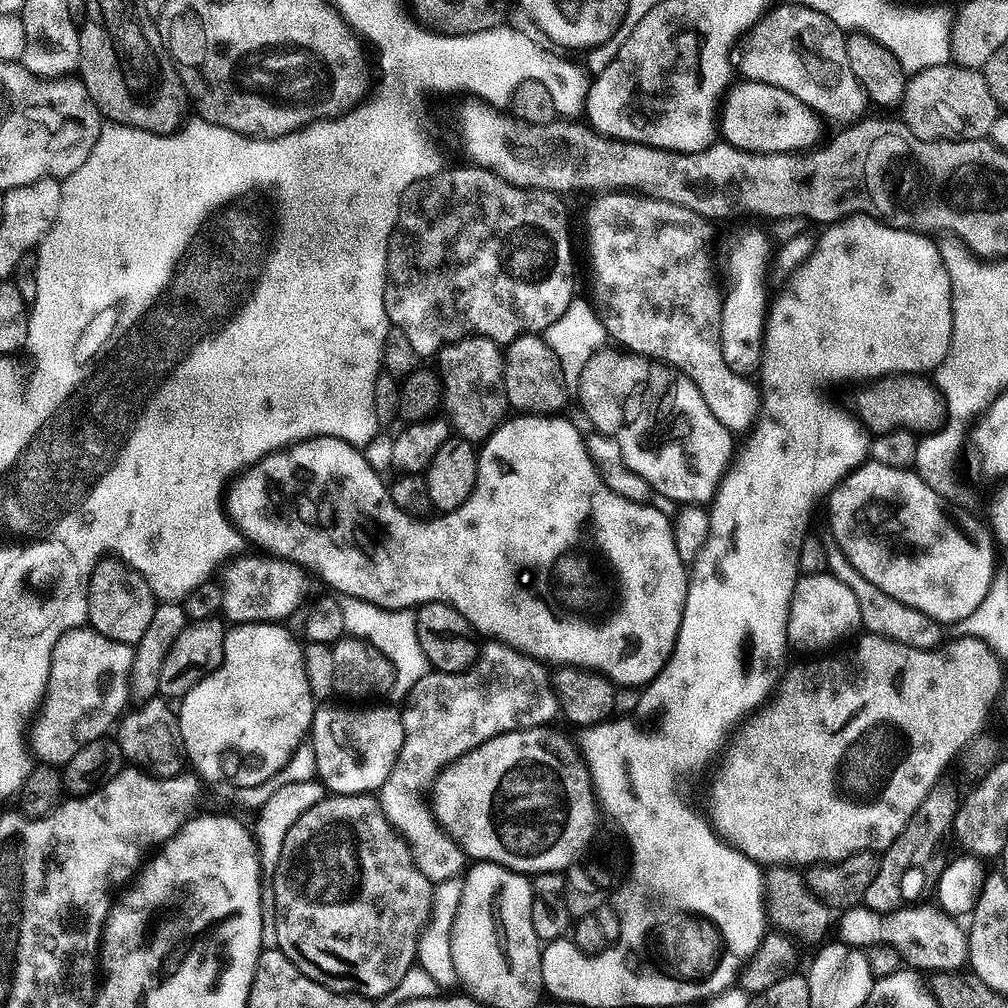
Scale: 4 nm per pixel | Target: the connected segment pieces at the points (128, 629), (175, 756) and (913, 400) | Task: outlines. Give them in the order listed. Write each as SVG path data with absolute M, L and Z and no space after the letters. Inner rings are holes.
M101 558L94 566L88 587L86 620L98 634L114 642L135 646L142 634L146 634L146 626L150 626L150 618L154 618L157 603L146 578L142 578L142 574L135 572L125 561Z
M164 698L137 703L136 709L133 707L125 711L114 728L116 745L122 750L125 761L145 770L153 770L159 776L173 775L182 768L184 743L180 733L180 717L177 709L168 704L171 703Z
M897 372L869 379L859 386L861 388L856 392L854 416L872 434L891 432L892 429L899 427L922 434L935 429L941 423L940 416L942 420L946 412L943 397L933 381L924 374Z

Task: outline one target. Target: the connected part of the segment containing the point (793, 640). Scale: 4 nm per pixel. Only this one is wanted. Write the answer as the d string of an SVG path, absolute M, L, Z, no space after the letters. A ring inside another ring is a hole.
M827 570L809 572L797 579L788 611L788 643L795 651L797 648L800 652L808 652L804 654L827 653L832 650L827 648L834 647L843 636L855 637L861 628L858 598L854 598L846 582L838 582Z

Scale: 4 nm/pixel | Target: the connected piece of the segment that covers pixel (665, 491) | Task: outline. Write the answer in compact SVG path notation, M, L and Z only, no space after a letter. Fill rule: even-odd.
M611 347L595 352L580 375L580 404L592 423L591 427L618 442L618 450L622 450L626 466L630 466L638 478L646 478L653 493L665 495L677 506L707 505L734 459L733 433L722 426L714 414L710 414L710 406L706 406L698 388L675 368L646 356L638 356L635 352Z

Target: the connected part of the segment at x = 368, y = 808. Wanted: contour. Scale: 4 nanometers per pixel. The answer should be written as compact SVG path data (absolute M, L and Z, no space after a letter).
M328 794L316 805L310 806L286 834L285 841L282 843L282 852L278 857L277 868L270 879L274 890L274 910L271 915L274 917L276 929L276 947L282 954L286 954L286 958L290 958L290 962L294 962L294 966L298 966L298 970L302 970L302 974L306 974L306 978L335 992L379 998L382 994L390 994L390 990L394 990L394 986L398 986L398 982L402 982L402 978L406 978L408 971L416 964L416 951L420 936L432 917L434 884L433 881L426 878L426 874L422 874L422 870L418 870L412 852L408 849L408 843L401 838L395 826L386 818L379 799L375 795L338 796Z

